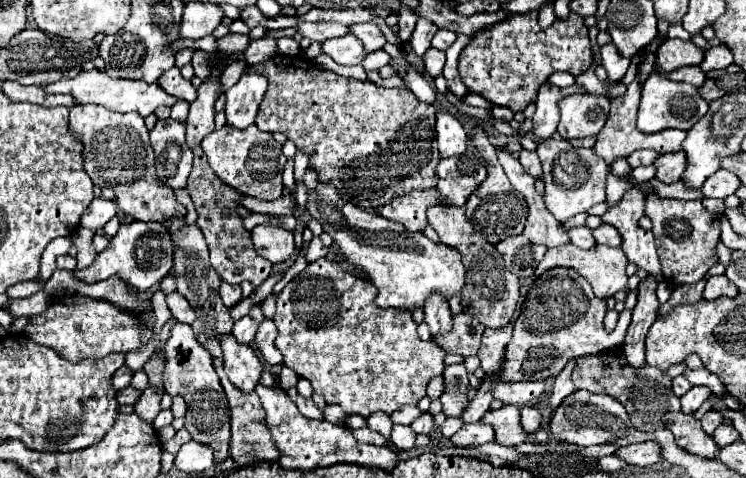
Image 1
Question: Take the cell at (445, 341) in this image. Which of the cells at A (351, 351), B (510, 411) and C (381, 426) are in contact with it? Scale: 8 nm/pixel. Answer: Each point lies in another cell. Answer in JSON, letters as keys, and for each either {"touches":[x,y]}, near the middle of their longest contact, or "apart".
{"A":{"touches":[439,346]},"B":"apart","C":"apart"}

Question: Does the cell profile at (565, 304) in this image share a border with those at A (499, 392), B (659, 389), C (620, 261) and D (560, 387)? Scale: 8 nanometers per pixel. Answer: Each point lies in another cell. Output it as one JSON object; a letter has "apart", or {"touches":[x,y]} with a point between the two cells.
{"A":{"touches":[520,381]},"B":{"touches":[599,352]},"C":{"touches":[580,274]},"D":{"touches":[563,368]}}

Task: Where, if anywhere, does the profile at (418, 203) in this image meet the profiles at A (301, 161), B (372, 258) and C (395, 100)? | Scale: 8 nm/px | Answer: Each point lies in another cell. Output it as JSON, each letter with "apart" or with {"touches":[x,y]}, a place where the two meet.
{"A":"apart","B":{"touches":[398,222]},"C":{"touches":[406,193]}}

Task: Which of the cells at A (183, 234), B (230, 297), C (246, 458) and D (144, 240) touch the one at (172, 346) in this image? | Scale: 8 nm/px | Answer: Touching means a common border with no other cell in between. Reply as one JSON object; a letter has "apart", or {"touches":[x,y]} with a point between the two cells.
{"A":{"touches":[200,343]},"B":"apart","C":{"touches":[227,404]},"D":"apart"}

